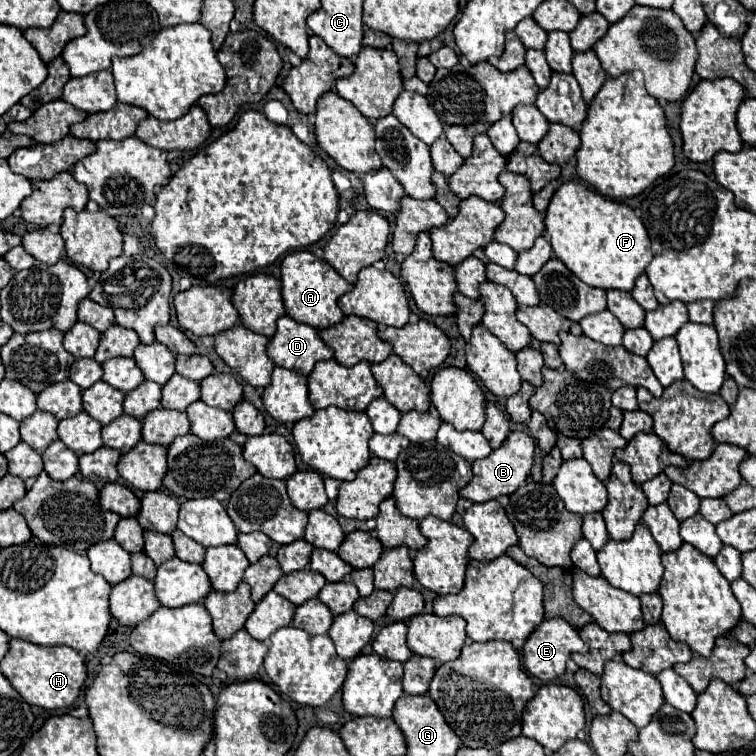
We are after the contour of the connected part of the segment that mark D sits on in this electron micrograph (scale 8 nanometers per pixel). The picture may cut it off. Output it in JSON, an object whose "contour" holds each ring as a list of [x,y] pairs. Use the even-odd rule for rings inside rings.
{"contour":[[[283,315],[277,321],[277,333],[269,341],[267,353],[275,365],[301,375],[309,375],[315,363],[333,359],[333,351],[321,341],[319,331],[311,325],[291,319],[289,315]]]}

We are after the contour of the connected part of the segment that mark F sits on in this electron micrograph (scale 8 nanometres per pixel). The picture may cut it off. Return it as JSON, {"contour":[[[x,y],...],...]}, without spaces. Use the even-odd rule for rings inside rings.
{"contour":[[[563,183],[547,207],[547,237],[571,273],[589,287],[631,291],[635,279],[653,259],[651,239],[635,211],[619,201],[607,199],[583,183]]]}

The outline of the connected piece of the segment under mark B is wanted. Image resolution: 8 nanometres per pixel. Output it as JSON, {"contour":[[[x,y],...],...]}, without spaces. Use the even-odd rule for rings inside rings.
{"contour":[[[523,431],[509,433],[509,437],[505,439],[505,443],[499,449],[495,449],[489,457],[473,463],[473,479],[465,489],[459,491],[459,495],[473,503],[485,503],[485,501],[497,499],[501,495],[515,493],[531,473],[533,455],[535,455],[535,441],[527,433],[523,433]]]}

